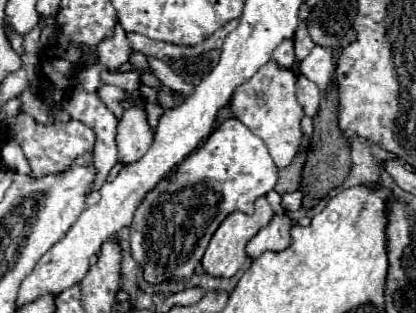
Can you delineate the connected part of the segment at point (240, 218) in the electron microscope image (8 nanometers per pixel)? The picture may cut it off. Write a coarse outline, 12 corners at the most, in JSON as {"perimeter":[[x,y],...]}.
{"perimeter":[[265,196],[255,214],[221,222],[201,260],[205,272],[231,278],[247,260],[249,242],[271,222]]}

